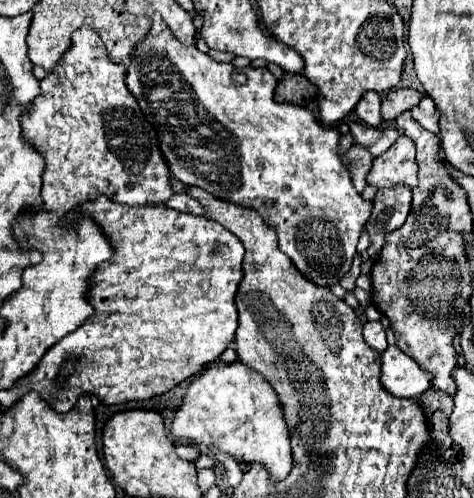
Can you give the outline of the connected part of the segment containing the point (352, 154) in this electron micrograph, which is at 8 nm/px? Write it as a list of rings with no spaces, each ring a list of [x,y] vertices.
[[[354,144],[348,152],[346,152],[346,162],[352,166],[352,180],[354,180],[354,186],[358,192],[362,192],[366,188],[366,176],[370,172],[370,166],[372,166],[372,156],[370,156],[370,150],[366,146],[360,146],[360,144]]]

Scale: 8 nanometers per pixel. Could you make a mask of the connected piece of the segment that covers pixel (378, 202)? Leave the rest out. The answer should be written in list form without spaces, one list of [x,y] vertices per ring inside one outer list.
[[[406,184],[380,188],[374,198],[374,208],[370,220],[366,224],[366,232],[370,234],[370,258],[376,258],[380,248],[384,246],[384,236],[406,222],[406,216],[412,206],[412,188]]]

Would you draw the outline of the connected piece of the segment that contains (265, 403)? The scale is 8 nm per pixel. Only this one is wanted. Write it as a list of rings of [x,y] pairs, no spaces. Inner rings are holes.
[[[242,362],[228,366],[206,366],[198,376],[176,412],[172,422],[172,436],[210,450],[222,450],[236,462],[260,462],[272,482],[284,480],[292,470],[292,452],[288,426],[282,416],[282,404],[272,392],[272,386]]]

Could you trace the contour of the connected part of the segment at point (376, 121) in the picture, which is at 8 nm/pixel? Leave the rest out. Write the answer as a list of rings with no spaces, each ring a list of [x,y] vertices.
[[[366,92],[366,96],[360,100],[360,104],[356,106],[356,114],[362,122],[366,122],[368,126],[380,126],[382,124],[382,116],[380,116],[380,104],[382,104],[382,96],[378,92]]]

